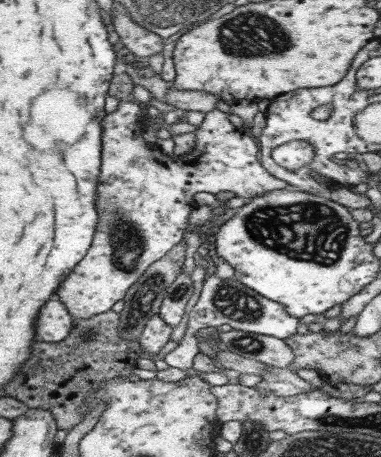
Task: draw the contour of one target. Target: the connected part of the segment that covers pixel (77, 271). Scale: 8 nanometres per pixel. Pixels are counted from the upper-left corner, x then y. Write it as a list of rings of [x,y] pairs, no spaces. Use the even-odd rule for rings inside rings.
[[[126,100],[119,101],[117,109],[105,115],[101,122],[100,166],[97,174],[97,230],[87,256],[73,266],[63,284],[57,286],[57,298],[66,312],[74,320],[85,320],[94,315],[108,312],[119,302],[126,290],[145,272],[150,264],[167,254],[183,236],[187,228],[189,212],[198,207],[193,195],[197,192],[233,192],[236,196],[249,200],[271,190],[289,188],[284,180],[271,176],[258,161],[258,144],[255,138],[244,129],[237,129],[228,120],[228,113],[209,110],[202,122],[197,125],[194,148],[187,154],[171,156],[163,154],[154,143],[143,138],[145,129],[144,110]]]

